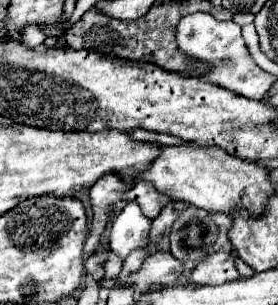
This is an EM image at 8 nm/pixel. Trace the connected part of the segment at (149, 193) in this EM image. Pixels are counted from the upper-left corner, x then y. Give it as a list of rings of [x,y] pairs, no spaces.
[[[139,179],[129,191],[123,193],[121,197],[123,201],[137,201],[141,205],[141,211],[145,213],[145,217],[149,217],[151,221],[161,213],[161,209],[171,201],[171,197],[165,197],[163,193],[159,193],[149,181]]]

